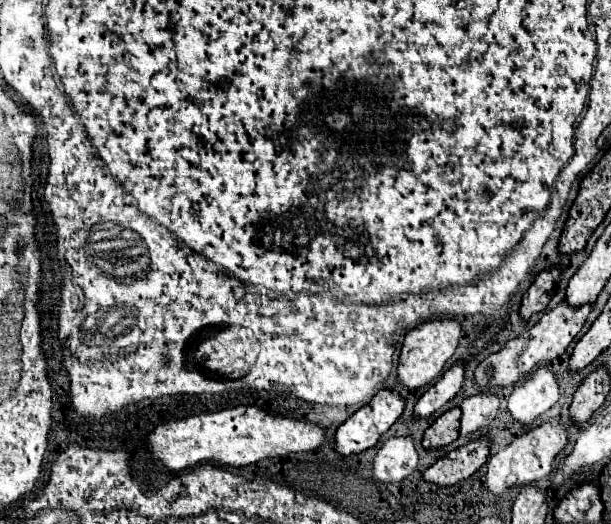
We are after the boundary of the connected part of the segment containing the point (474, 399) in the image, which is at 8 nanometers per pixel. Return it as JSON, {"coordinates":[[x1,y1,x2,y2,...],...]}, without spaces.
{"coordinates":[[485,392,465,398,461,404,461,412,463,412,463,416,461,416,459,436,465,438,497,418,499,398,493,394,485,394]]}

